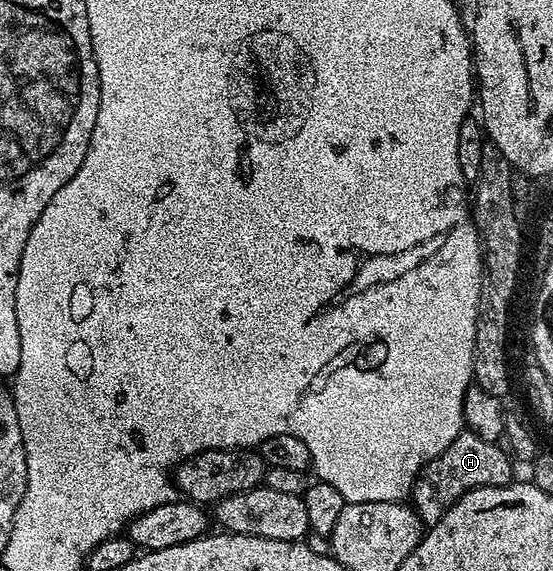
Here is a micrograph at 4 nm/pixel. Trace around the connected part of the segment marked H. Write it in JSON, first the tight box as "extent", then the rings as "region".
{"extent":[411,430,515,524],"region":[[[462,430],[461,435],[417,475],[411,492],[411,506],[422,524],[438,523],[467,492],[480,487],[505,487],[514,482],[513,466],[515,463],[510,452],[500,442],[483,441],[483,437]]]}

